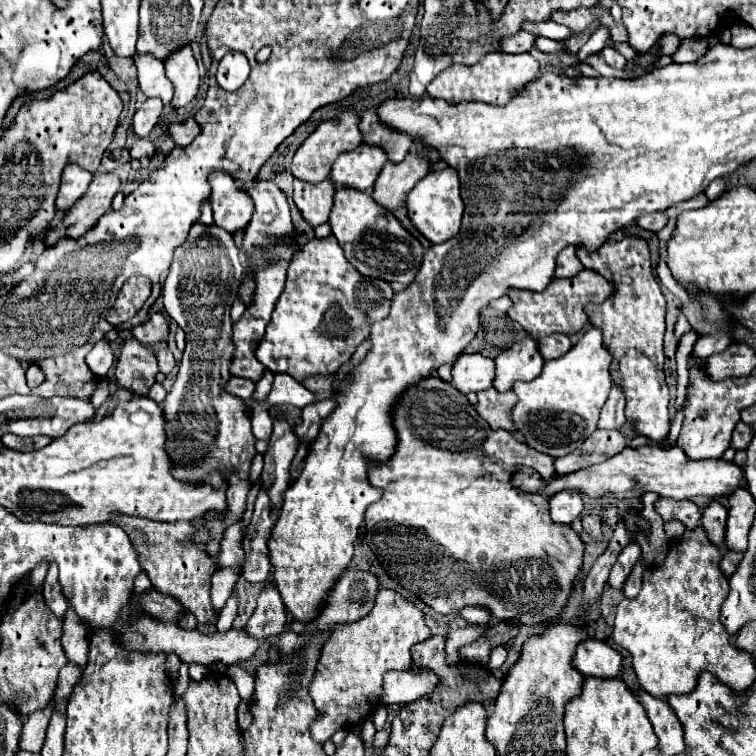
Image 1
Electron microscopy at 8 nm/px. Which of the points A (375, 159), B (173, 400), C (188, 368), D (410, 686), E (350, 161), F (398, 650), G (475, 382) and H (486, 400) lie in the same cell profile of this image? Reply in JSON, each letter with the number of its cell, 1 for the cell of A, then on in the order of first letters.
{"A":1,"B":2,"C":2,"D":3,"E":1,"F":4,"G":5,"H":6}

